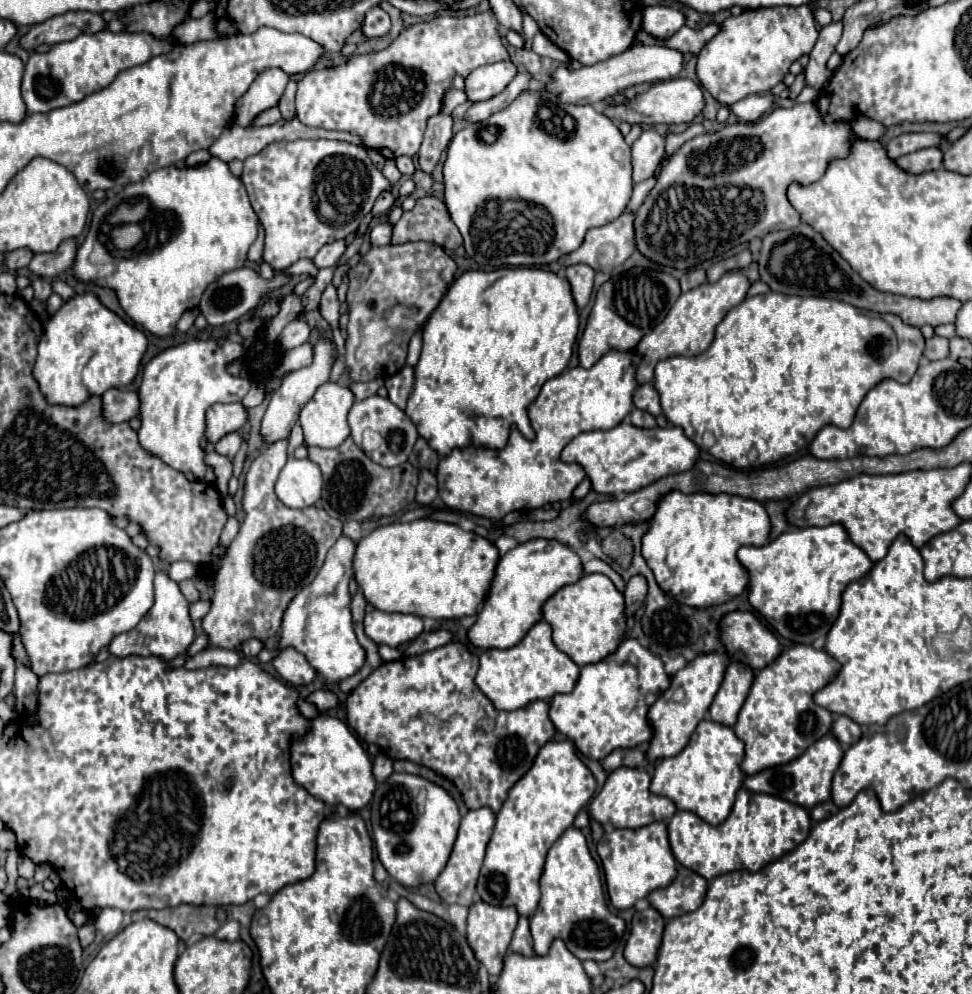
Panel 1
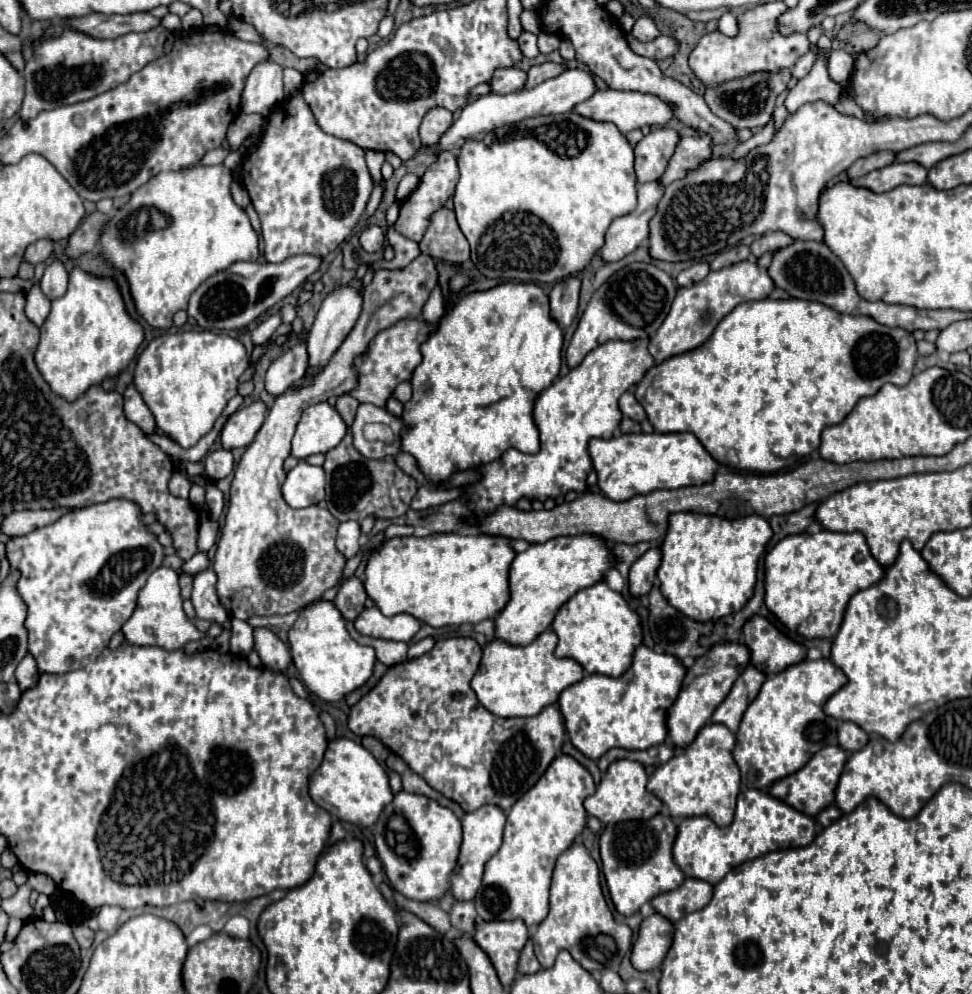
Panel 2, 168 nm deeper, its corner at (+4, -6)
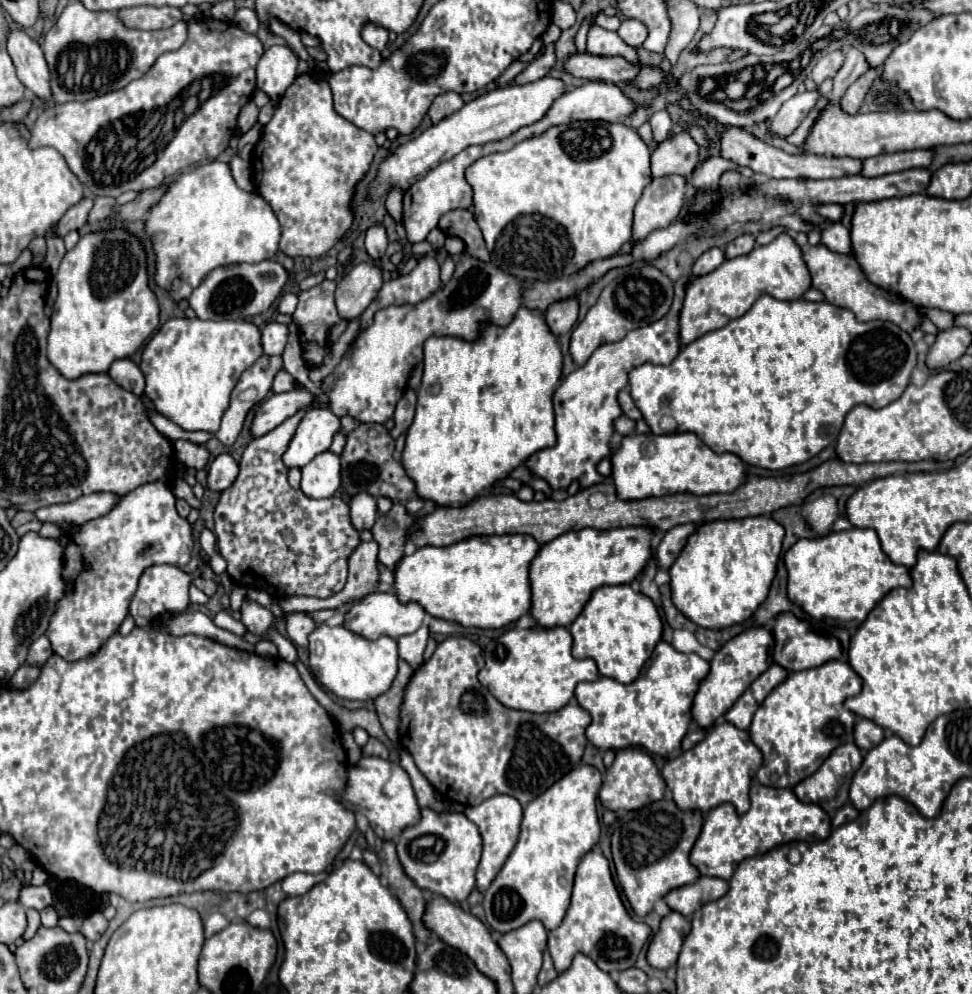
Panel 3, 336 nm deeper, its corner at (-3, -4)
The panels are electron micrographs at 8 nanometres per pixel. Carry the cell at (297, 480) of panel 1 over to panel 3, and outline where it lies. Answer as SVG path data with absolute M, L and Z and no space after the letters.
M322 452L302 468L300 490L308 498L330 498L340 486L340 456Z

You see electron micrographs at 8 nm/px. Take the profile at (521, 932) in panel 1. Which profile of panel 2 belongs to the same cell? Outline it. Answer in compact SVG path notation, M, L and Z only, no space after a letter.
M527 942L527 946L521 952L521 960L519 960L519 974L535 974L537 970L541 970L541 964L537 962L533 954L533 944Z

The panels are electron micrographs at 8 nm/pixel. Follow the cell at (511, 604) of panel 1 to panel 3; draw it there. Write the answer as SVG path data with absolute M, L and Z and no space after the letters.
M582 528L582 530L560 534L558 538L544 544L534 556L534 560L530 562L530 588L532 588L530 616L534 618L536 626L540 628L570 626L576 620L576 616L582 612L592 590L606 584L630 584L638 576L638 572L642 572L642 568L652 556L650 538L652 538L650 528L614 528L608 532Z

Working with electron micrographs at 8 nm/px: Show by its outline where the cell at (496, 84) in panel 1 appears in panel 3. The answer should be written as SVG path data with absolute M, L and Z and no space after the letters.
M544 52L540 58L532 60L516 78L514 84L528 84L528 82L536 82L540 78L544 78L550 68L556 64L556 56L552 52Z

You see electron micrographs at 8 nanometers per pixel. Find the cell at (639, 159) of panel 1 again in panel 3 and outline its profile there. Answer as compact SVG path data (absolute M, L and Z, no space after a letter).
M688 130L672 134L652 150L650 164L652 176L690 176L692 168L698 164L698 144L692 140Z

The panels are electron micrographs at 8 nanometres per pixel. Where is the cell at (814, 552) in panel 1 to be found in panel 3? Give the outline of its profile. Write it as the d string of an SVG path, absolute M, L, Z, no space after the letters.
M850 528L818 538L802 538L784 554L788 570L788 600L800 606L812 620L854 632L864 616L892 588L908 588L908 568L896 566L882 552L880 540L870 528Z

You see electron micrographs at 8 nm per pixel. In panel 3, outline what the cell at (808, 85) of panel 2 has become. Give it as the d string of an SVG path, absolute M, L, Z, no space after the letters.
M804 90L802 94L792 96L782 104L780 112L772 118L770 130L776 136L782 136L782 138L788 136L808 116L808 112L816 106L818 100L820 100L820 90Z

